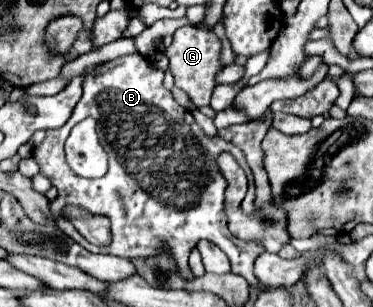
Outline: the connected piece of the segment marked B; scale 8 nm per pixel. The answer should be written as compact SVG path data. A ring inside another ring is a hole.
M133 54L133 56L119 56L111 62L105 62L101 66L97 66L93 72L89 72L89 76L83 82L83 96L79 100L79 104L75 106L71 118L55 130L47 130L45 132L45 140L33 148L33 158L39 164L39 172L43 176L47 176L51 180L51 184L57 188L57 198L53 202L49 202L49 210L51 216L55 218L55 224L59 230L63 230L69 238L73 238L77 244L81 244L83 248L87 248L89 252L95 254L113 254L113 256L123 256L123 258L149 258L149 256L159 256L159 254L171 254L175 268L179 270L179 274L183 274L183 278L195 278L187 258L191 254L191 250L197 246L199 240L207 240L215 246L219 246L233 268L233 274L243 276L249 286L253 288L263 288L261 282L255 278L253 274L253 262L255 258L263 252L263 248L255 242L243 242L237 240L229 228L227 228L227 214L225 212L225 190L227 190L227 180L221 174L219 166L217 166L217 158L229 152L233 154L233 158L239 162L239 166L245 170L245 174L249 174L249 192L241 204L241 210L249 216L257 214L255 208L255 184L253 184L253 174L249 164L245 162L243 152L233 146L231 142L225 142L219 136L207 136L199 124L195 122L195 118L191 116L191 112L187 112L183 106L179 106L171 92L163 86L163 72L155 70L143 56ZM85 118L95 118L97 122L97 134L99 134L99 142L105 148L105 152L109 154L109 172L99 178L99 180L87 180L77 176L71 168L67 168L65 162L65 152L63 152L63 144L71 132L71 128L75 124L79 124ZM67 204L85 208L93 214L105 214L111 220L111 232L113 232L113 242L107 248L95 248L91 246L77 230L75 226L65 220L61 216L63 208ZM199 206L199 216L183 216L185 210L191 210Z

